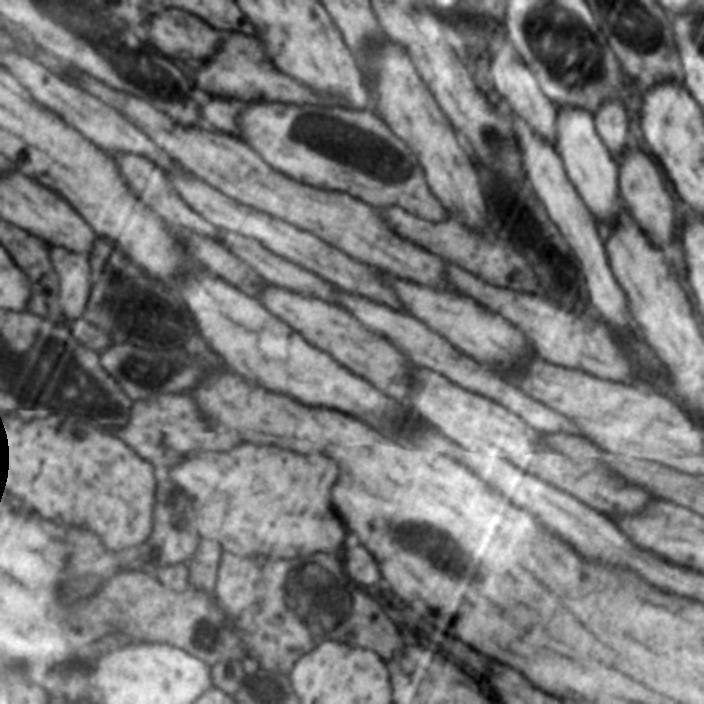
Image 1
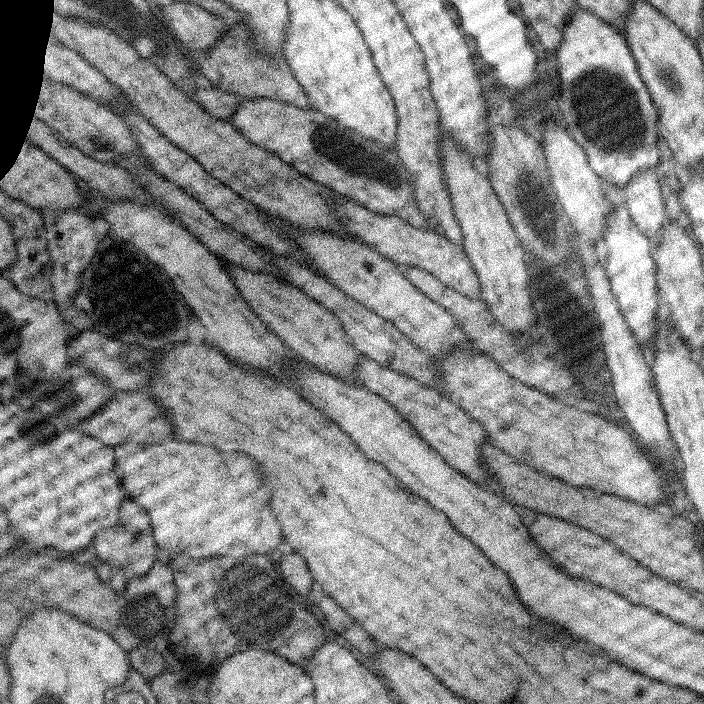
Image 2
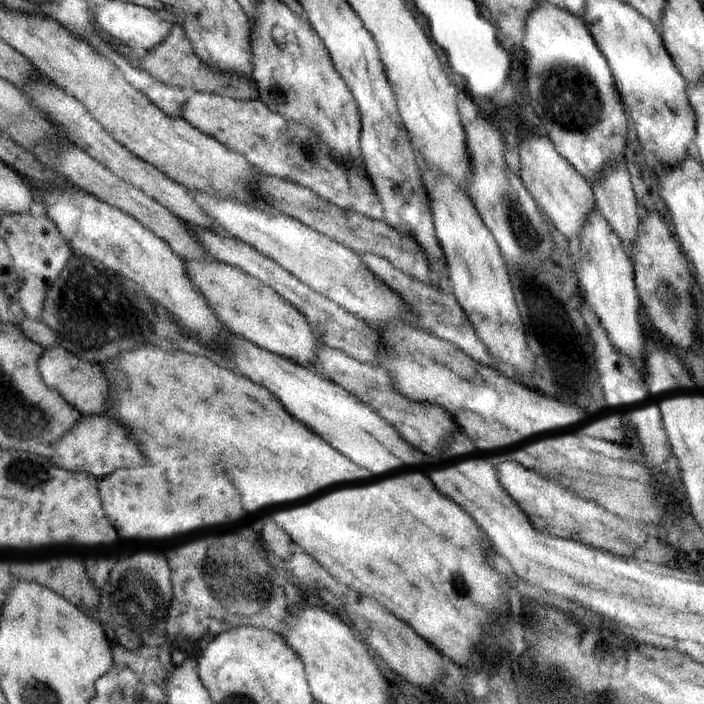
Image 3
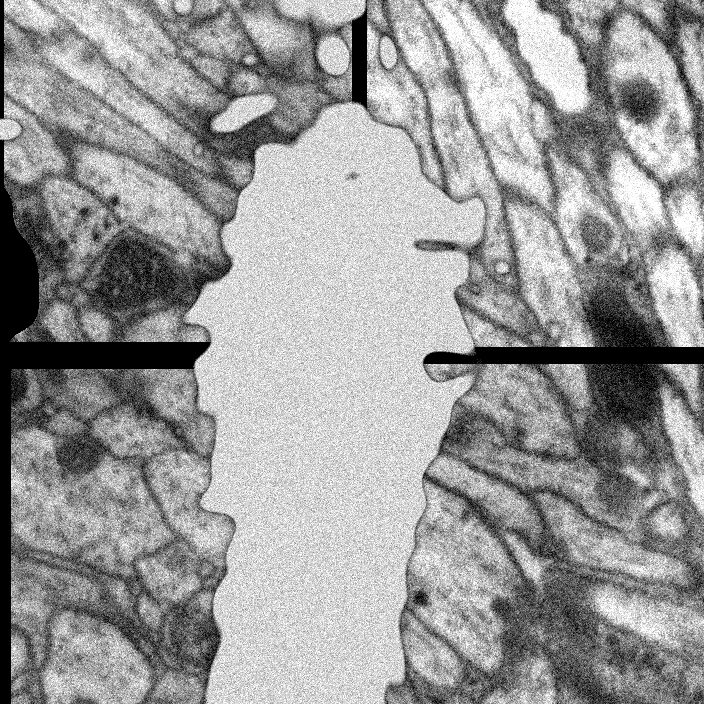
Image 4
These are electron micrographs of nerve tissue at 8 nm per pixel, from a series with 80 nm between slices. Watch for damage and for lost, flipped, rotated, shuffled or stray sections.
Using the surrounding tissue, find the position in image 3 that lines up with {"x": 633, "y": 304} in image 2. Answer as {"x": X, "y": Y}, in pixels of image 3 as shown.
{"x": 606, "y": 286}

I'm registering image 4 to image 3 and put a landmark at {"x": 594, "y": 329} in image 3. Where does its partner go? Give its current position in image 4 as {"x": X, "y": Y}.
{"x": 653, "y": 313}

